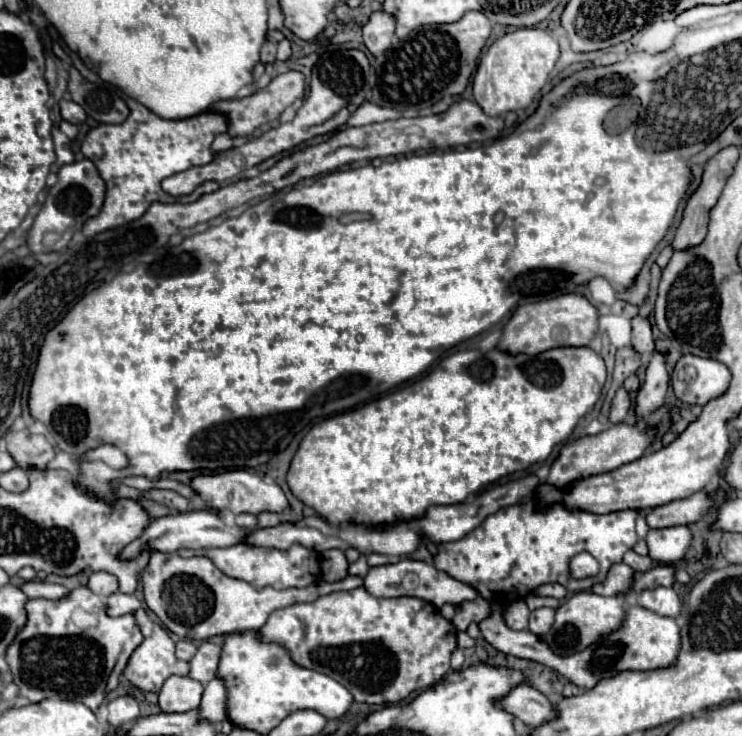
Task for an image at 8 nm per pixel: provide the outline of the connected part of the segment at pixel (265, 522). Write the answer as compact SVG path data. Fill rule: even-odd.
M259 513L259 515L257 515L257 519L259 519L259 523L257 523L257 529L275 527L275 525L279 525L279 523L283 521L279 513Z

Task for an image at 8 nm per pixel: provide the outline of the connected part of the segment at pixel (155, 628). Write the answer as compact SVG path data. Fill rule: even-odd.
M137 609L135 611L135 619L137 619L137 625L141 627L141 633L145 635L143 643L133 651L127 667L125 667L125 673L123 677L129 679L135 687L139 687L141 691L151 691L151 693L159 693L163 681L171 675L187 675L189 673L189 665L185 661L179 661L175 657L175 643L173 639L169 637L167 629L163 629L159 623L151 621L151 617L145 613L145 609Z

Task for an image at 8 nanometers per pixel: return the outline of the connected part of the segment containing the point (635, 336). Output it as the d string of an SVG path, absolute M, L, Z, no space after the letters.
M637 315L637 317L631 319L631 347L637 353L651 353L651 351L655 351L655 339L653 339L649 317Z

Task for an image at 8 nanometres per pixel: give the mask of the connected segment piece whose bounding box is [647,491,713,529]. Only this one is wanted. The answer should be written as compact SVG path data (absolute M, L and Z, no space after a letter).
M699 491L693 497L671 501L667 505L655 507L647 515L647 525L651 529L661 529L661 527L673 527L673 525L689 525L697 521L703 513L707 513L713 507L713 493Z

